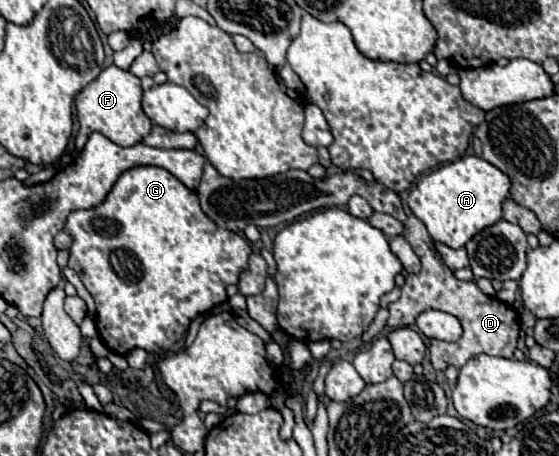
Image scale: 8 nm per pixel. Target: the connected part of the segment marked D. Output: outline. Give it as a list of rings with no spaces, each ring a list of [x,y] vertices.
[[[403,222],[407,232],[405,240],[413,246],[415,254],[421,258],[421,272],[419,274],[409,274],[405,280],[405,286],[401,288],[401,298],[393,304],[389,304],[389,328],[399,328],[399,326],[413,326],[415,316],[423,310],[441,310],[449,312],[455,318],[459,318],[463,326],[463,336],[451,344],[451,356],[433,356],[431,364],[435,370],[445,372],[447,366],[461,368],[469,358],[477,354],[489,354],[489,356],[503,356],[503,358],[513,358],[513,352],[517,348],[517,338],[521,330],[521,320],[519,314],[505,302],[491,298],[483,294],[473,282],[463,282],[453,276],[453,272],[443,264],[439,258],[437,250],[433,248],[433,242],[429,238],[429,232],[423,224],[411,224]]]

